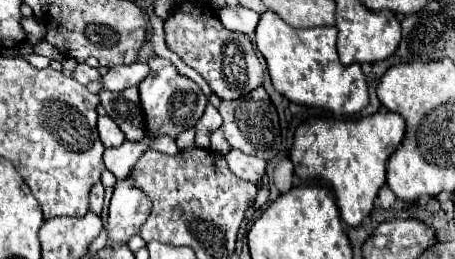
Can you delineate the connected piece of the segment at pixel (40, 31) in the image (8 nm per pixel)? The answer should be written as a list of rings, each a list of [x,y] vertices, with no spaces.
[[[23,17],[21,19],[21,27],[23,27],[23,31],[27,35],[27,41],[31,45],[43,41],[43,37],[45,37],[45,25],[43,25],[43,21],[39,21],[35,17]]]

